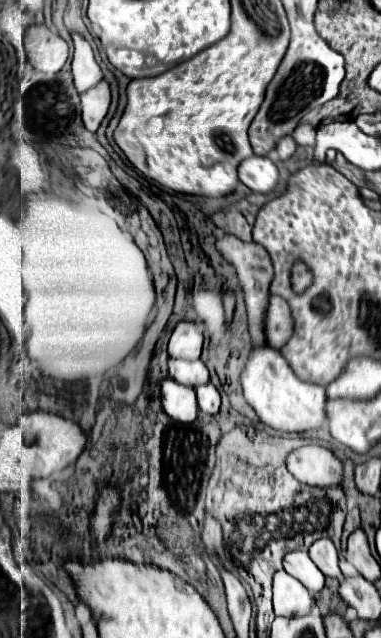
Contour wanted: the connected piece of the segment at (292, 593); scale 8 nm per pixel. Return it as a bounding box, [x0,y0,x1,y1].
[274,570,314,616]

